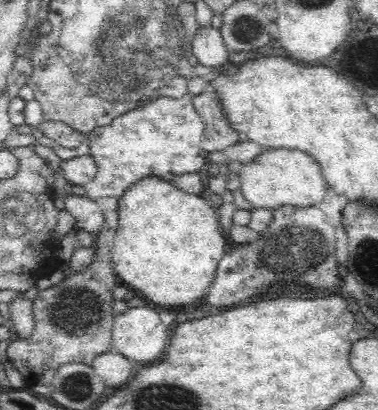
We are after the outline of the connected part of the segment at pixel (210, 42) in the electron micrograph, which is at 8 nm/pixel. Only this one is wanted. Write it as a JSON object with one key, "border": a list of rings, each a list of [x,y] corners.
{"border":[[[212,26],[198,28],[193,38],[193,54],[198,63],[217,72],[217,67],[227,62],[229,54],[219,29]]]}

